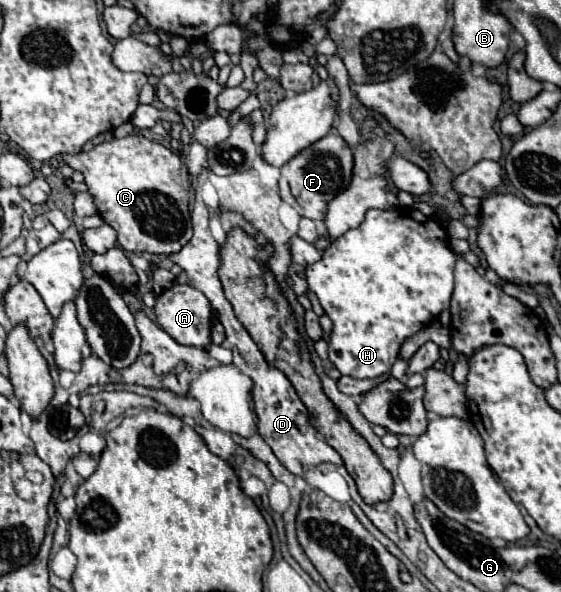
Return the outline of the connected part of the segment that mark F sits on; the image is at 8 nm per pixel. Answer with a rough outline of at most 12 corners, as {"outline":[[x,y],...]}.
{"outline":[[328,134],[280,168],[280,196],[314,222],[352,180]]}

